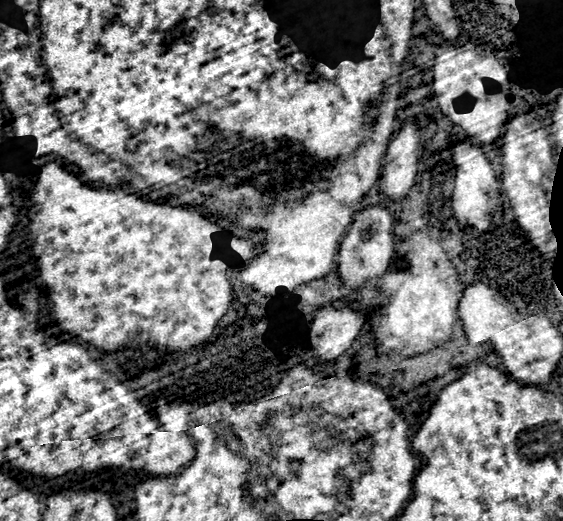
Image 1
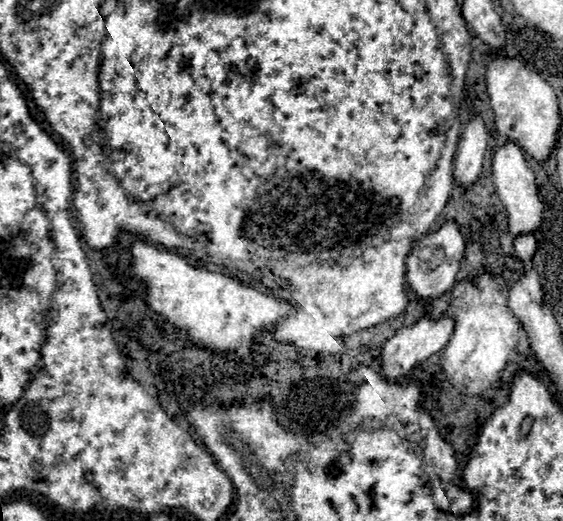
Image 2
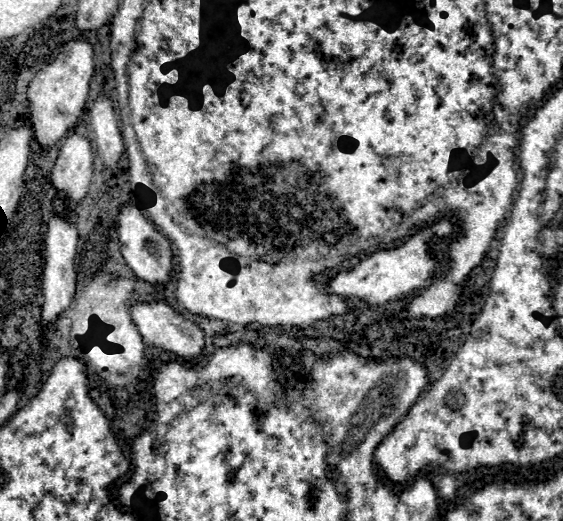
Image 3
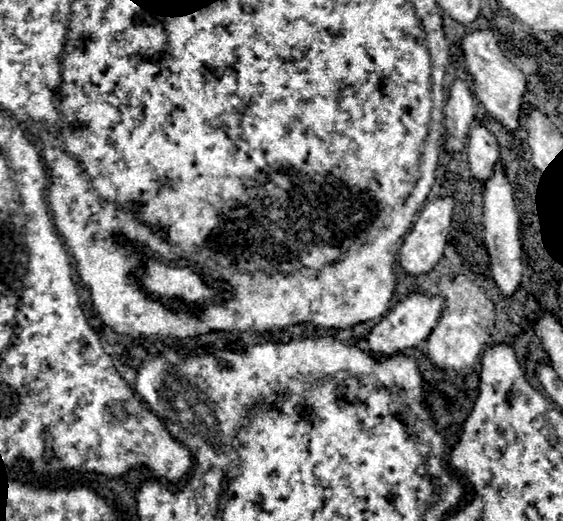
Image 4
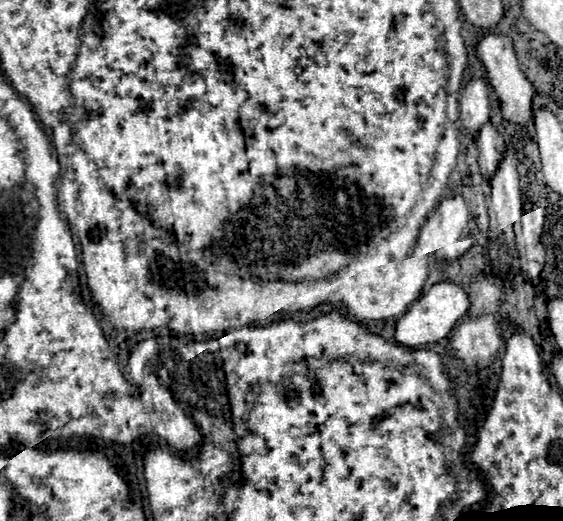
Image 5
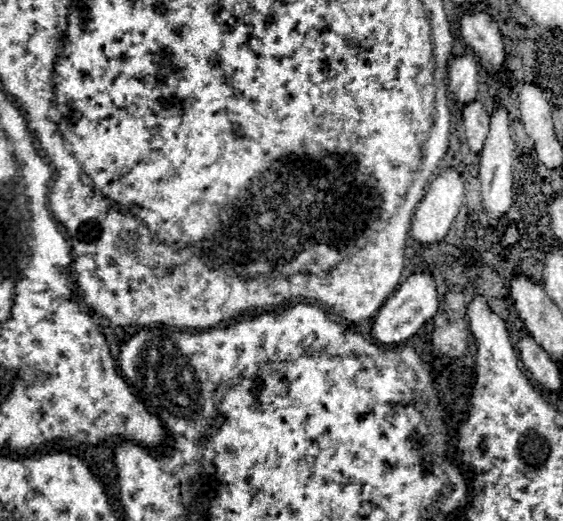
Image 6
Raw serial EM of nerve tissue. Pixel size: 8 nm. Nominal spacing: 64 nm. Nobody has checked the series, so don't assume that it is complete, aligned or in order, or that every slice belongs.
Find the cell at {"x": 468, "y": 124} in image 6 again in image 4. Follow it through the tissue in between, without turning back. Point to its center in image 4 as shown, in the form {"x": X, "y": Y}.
{"x": 484, "y": 151}

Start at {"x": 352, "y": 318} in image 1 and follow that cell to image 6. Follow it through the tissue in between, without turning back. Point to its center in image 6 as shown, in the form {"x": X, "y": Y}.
{"x": 401, "y": 318}

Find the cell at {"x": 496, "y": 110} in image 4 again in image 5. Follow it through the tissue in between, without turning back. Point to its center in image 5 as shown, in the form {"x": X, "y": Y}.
{"x": 514, "y": 93}

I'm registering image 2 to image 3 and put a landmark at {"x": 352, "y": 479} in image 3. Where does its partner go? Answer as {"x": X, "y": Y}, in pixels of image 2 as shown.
{"x": 254, "y": 507}

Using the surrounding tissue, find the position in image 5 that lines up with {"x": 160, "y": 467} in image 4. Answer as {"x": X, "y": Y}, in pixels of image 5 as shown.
{"x": 174, "y": 448}

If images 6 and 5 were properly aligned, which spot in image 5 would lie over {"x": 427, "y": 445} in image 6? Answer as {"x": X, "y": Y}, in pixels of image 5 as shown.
{"x": 451, "y": 445}

